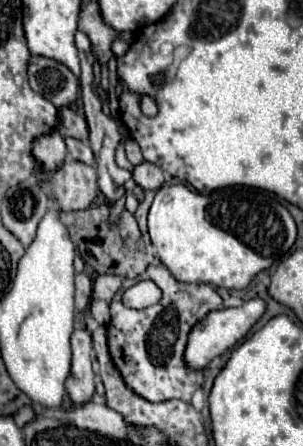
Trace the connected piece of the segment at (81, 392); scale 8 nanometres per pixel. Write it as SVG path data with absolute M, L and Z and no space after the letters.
M86 329L72 333L72 373L66 379L66 389L74 405L84 405L94 395L92 335Z

